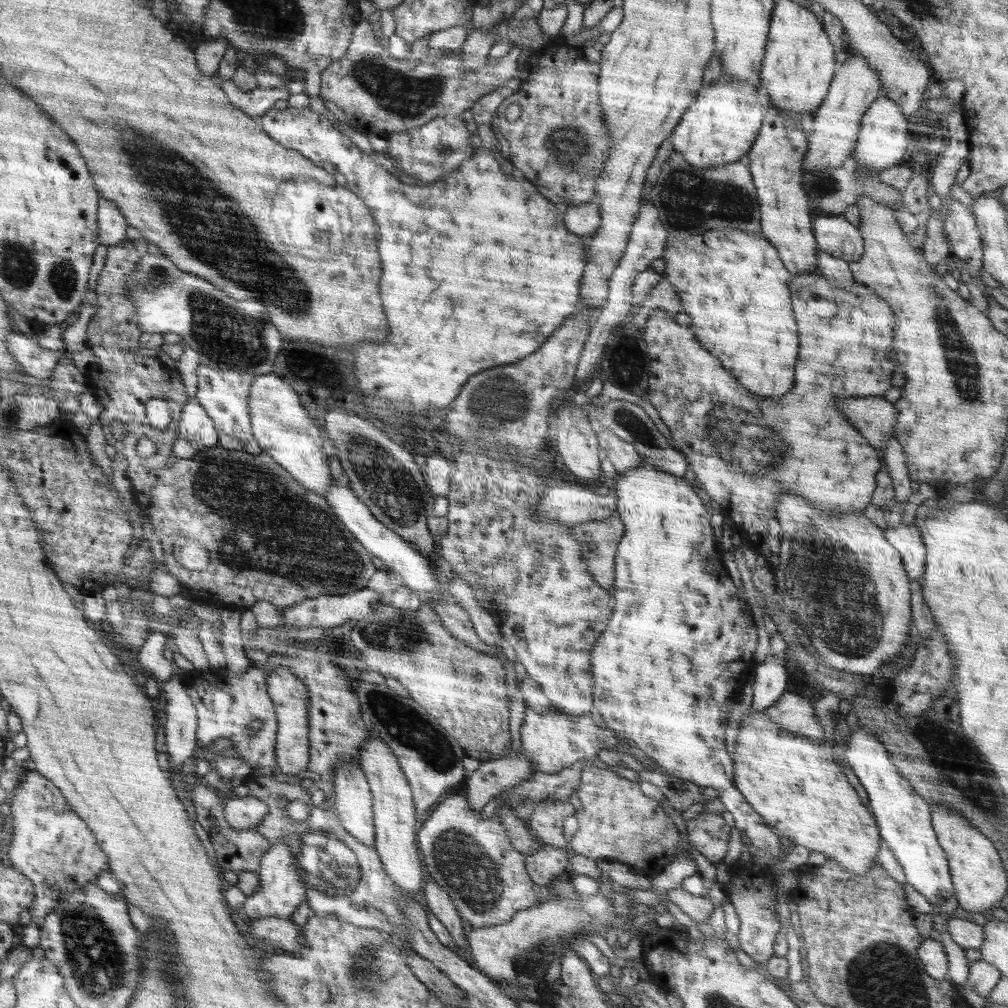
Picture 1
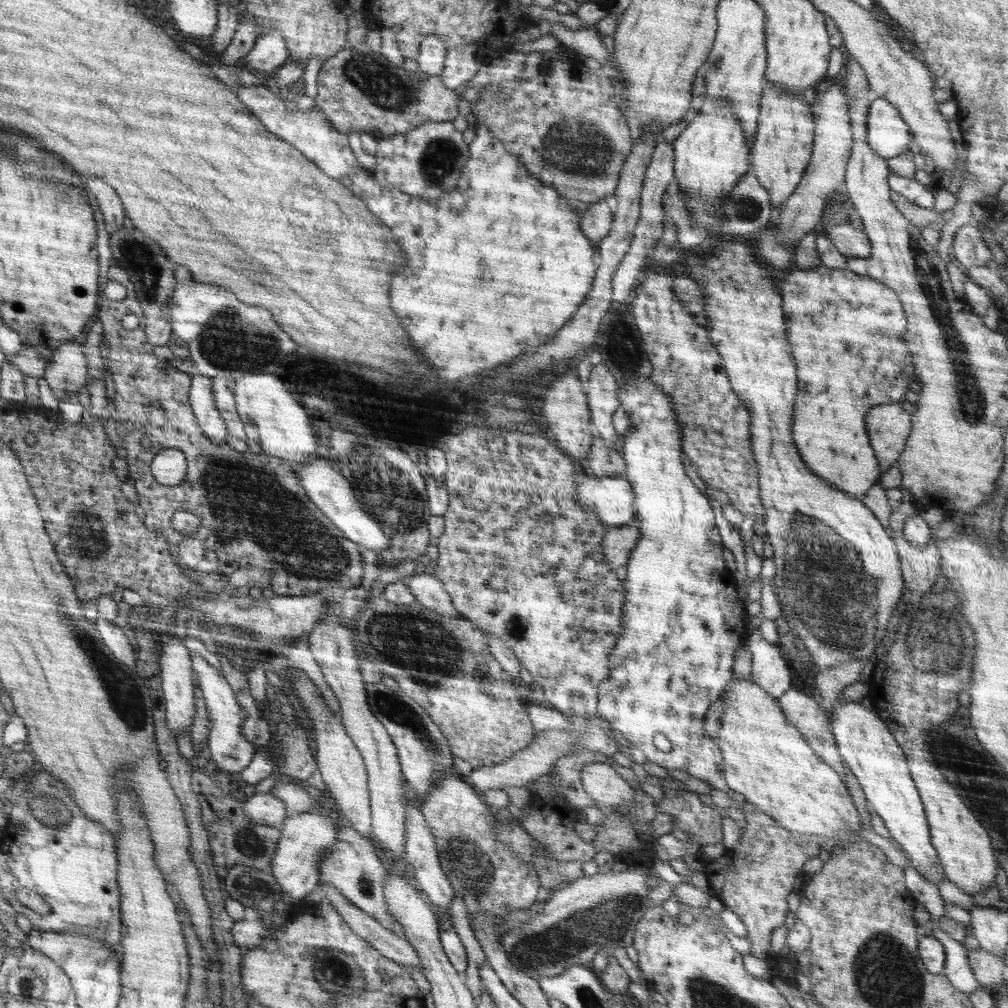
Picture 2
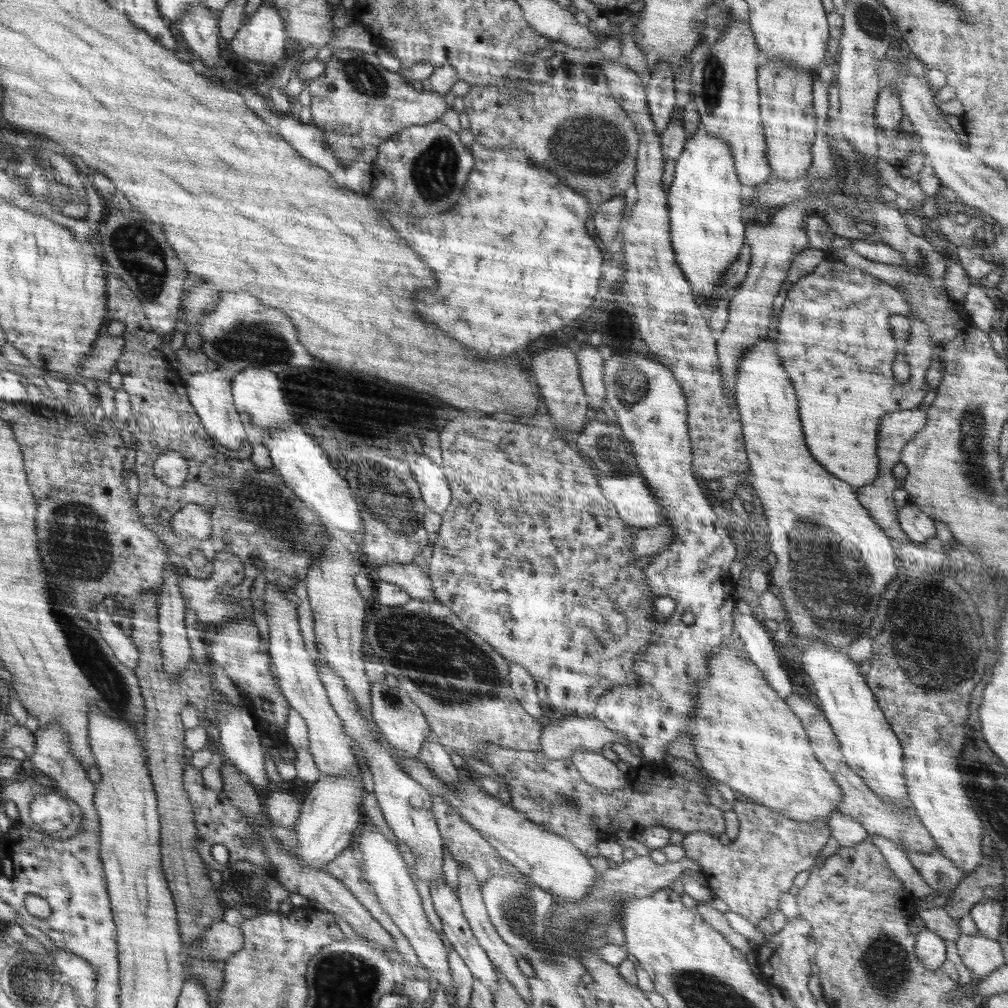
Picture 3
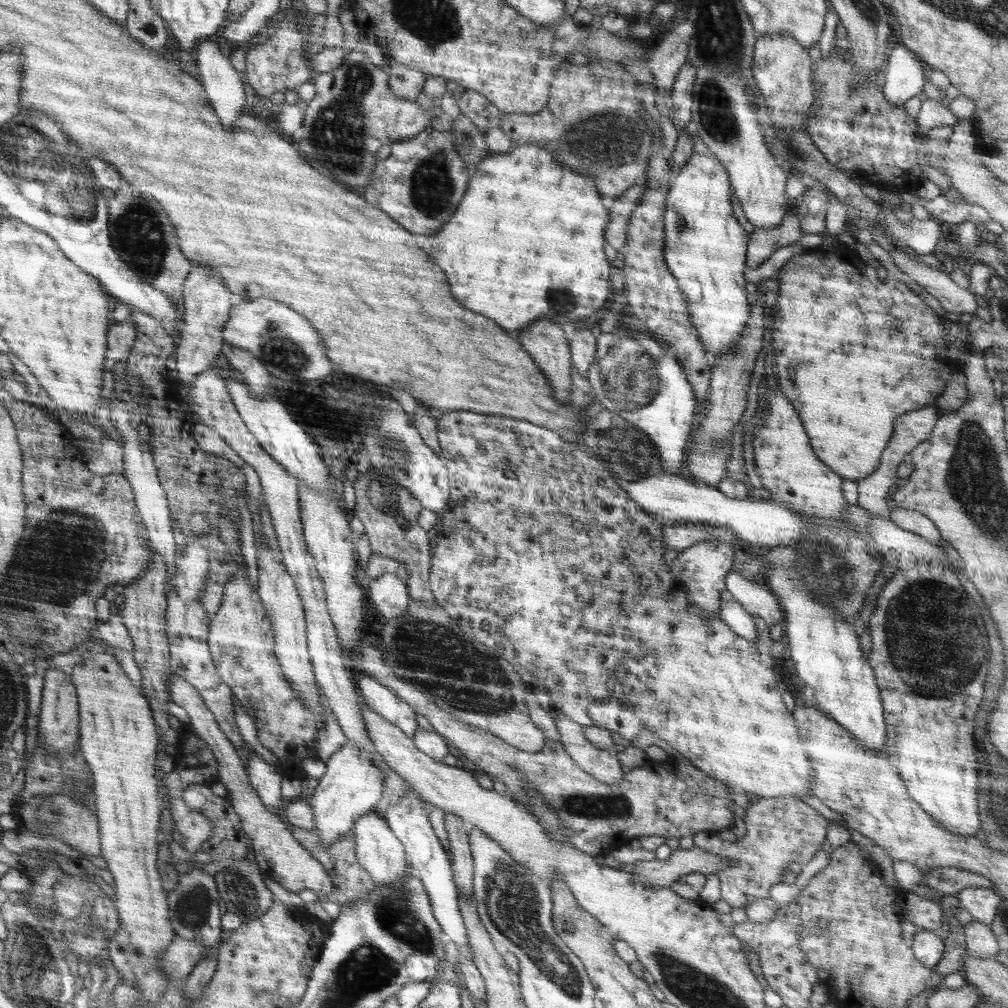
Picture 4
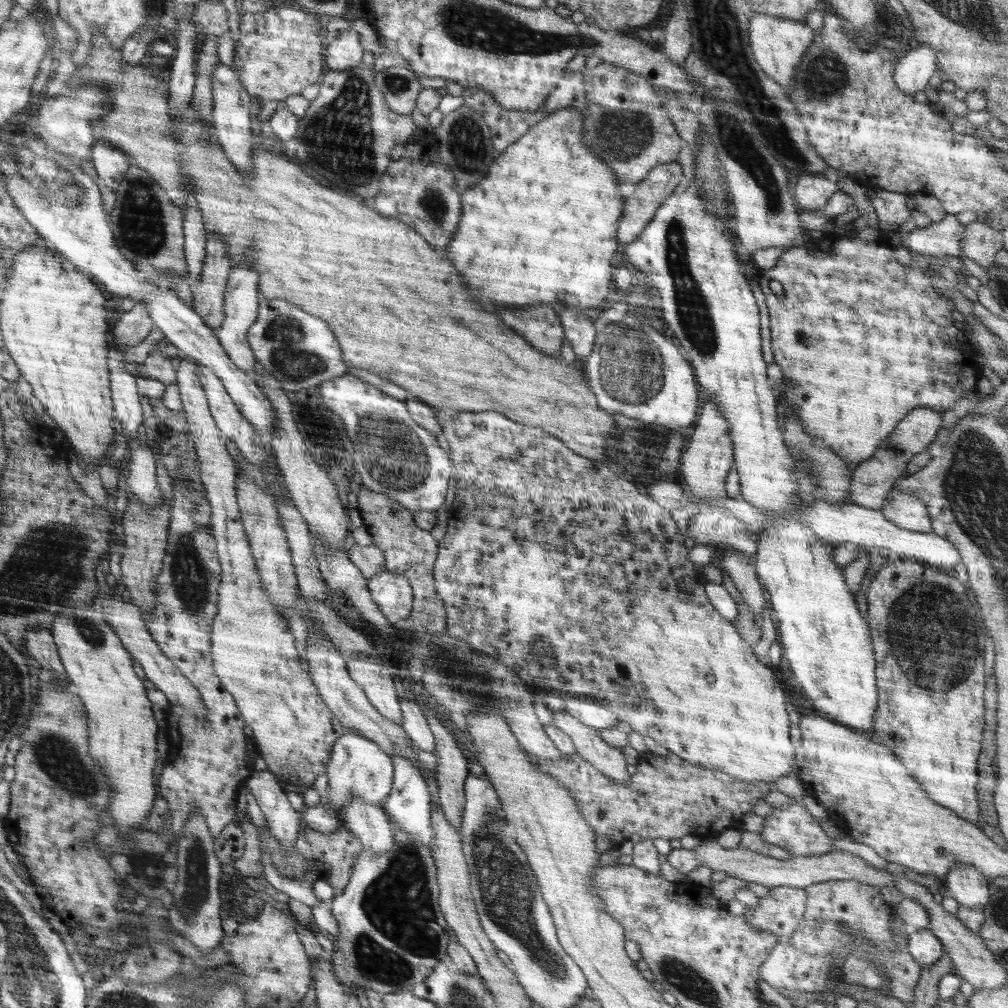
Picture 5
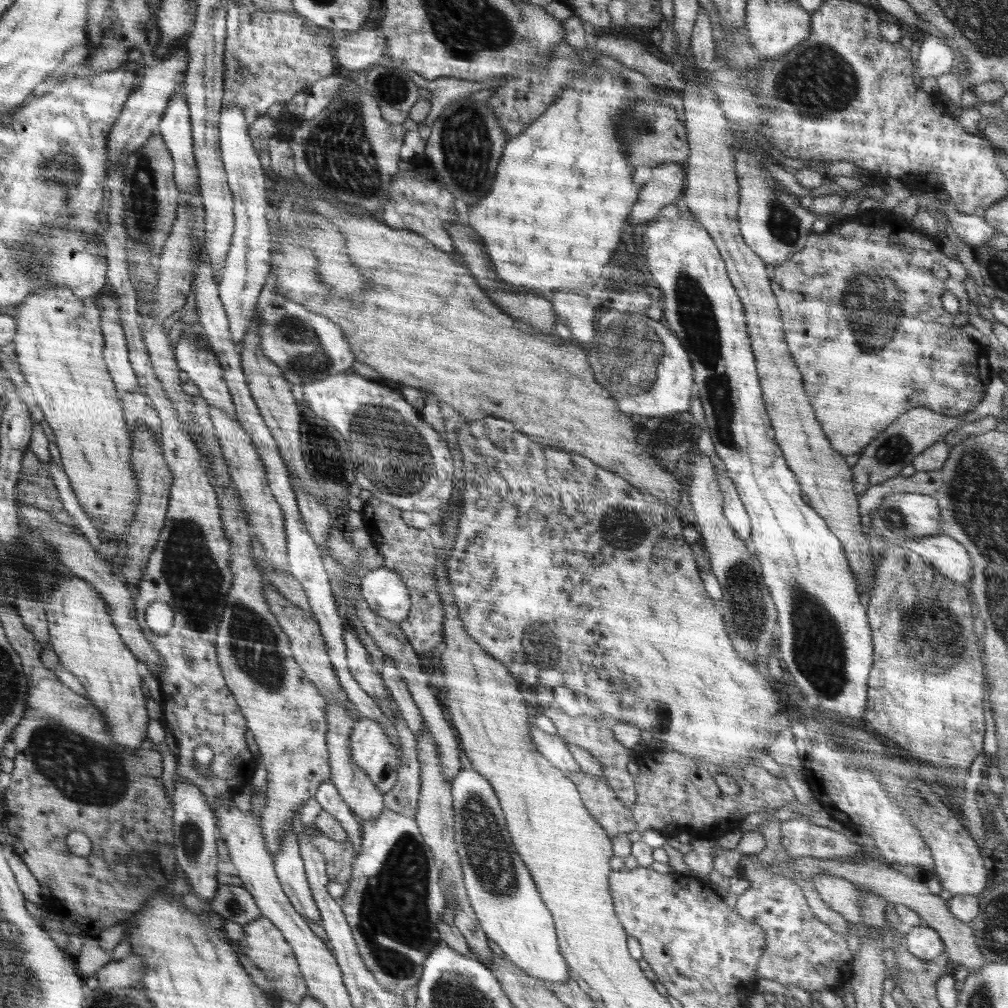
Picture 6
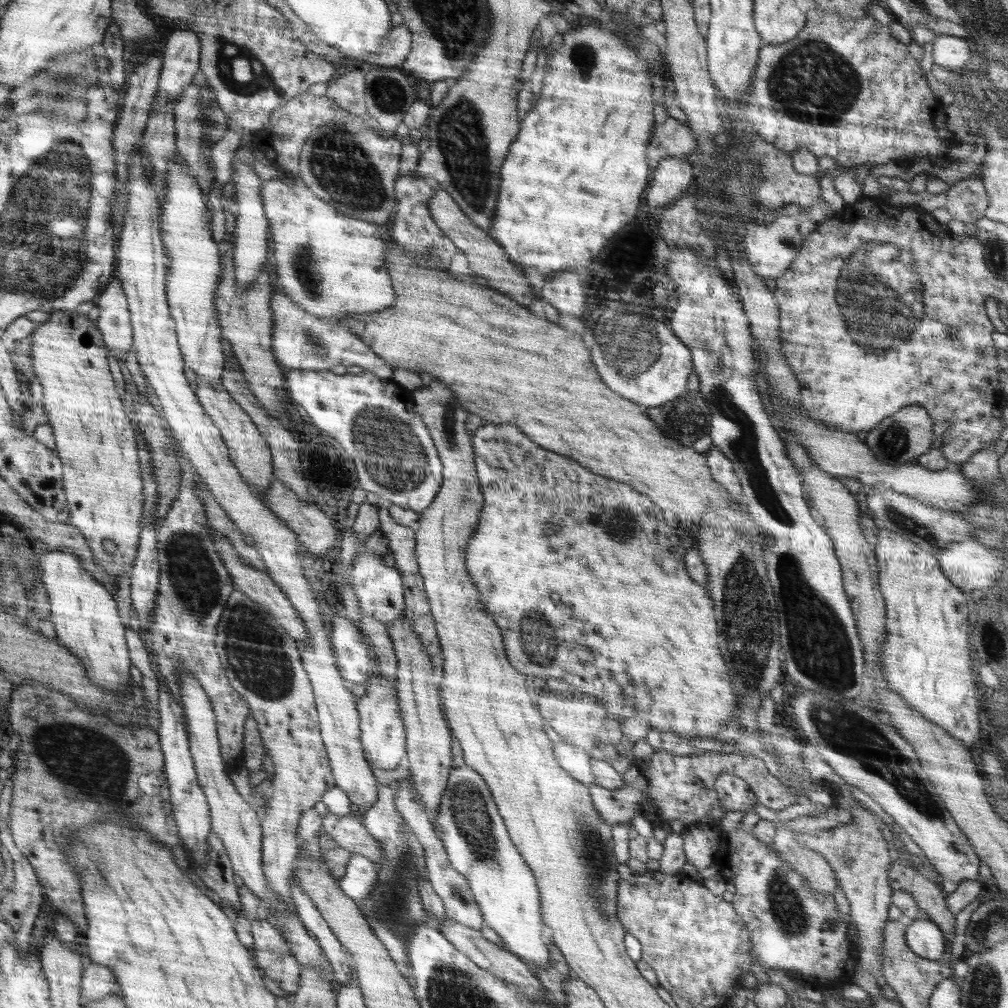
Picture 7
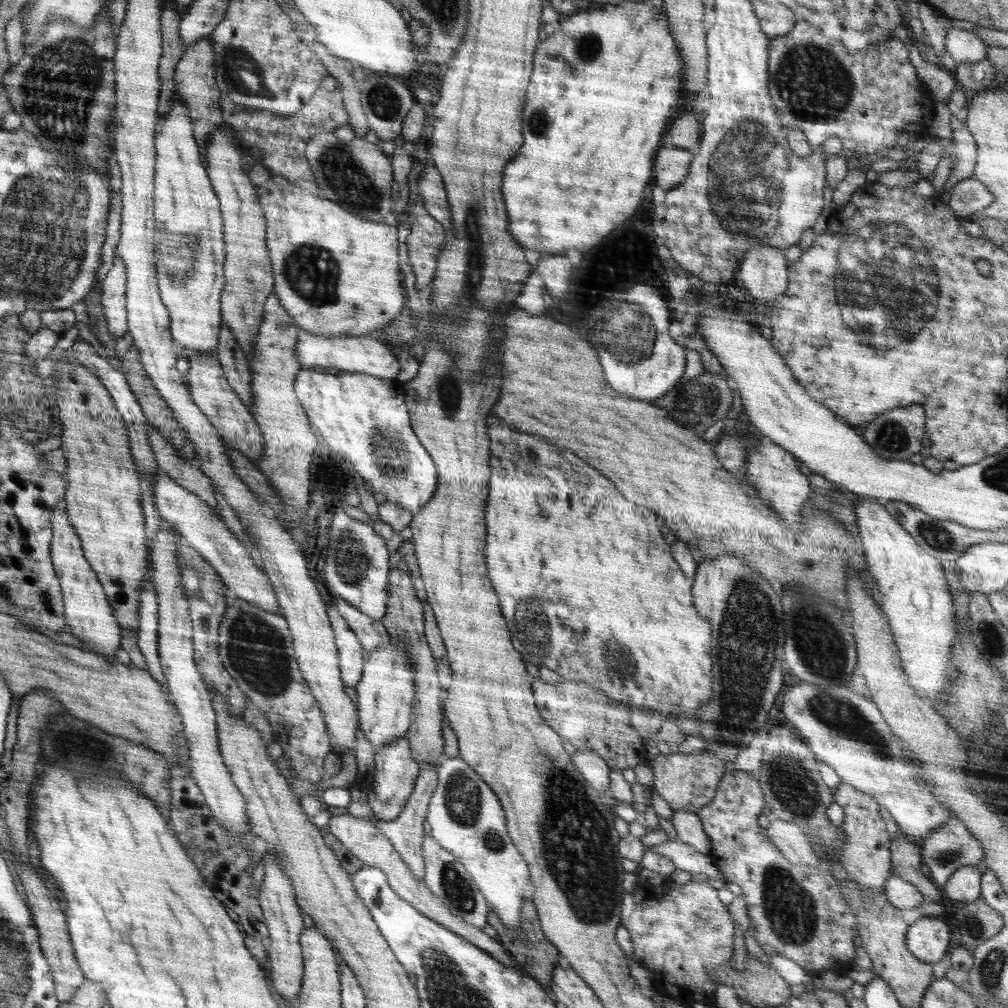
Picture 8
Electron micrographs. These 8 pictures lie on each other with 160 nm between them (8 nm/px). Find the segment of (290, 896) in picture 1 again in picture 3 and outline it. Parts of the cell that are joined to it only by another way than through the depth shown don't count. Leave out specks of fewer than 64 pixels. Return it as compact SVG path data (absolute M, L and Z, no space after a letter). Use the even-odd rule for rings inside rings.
M319 777L314 788L301 804L300 816L294 830L297 834L297 846L292 852L311 867L325 870L345 850L352 840L352 832L358 826L360 806L364 798L363 779L358 777Z

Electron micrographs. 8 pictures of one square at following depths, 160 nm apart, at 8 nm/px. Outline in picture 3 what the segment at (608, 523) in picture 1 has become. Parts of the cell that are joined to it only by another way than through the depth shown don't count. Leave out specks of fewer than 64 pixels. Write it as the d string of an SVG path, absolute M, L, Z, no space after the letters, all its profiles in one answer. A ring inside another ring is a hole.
M668 525L637 528L631 551L634 558L651 556L670 546L675 541L675 532Z

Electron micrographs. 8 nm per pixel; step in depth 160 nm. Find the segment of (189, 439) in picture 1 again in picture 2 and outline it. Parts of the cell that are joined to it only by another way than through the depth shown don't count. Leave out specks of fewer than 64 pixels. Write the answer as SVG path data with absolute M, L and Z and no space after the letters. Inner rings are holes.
M196 375L192 379L193 387L188 393L189 403L192 405L199 427L203 430L204 436L209 437L214 443L226 445L229 429L221 412L217 409L211 377ZM162 448L150 463L150 471L156 482L164 486L176 486L187 473L186 455L177 448Z

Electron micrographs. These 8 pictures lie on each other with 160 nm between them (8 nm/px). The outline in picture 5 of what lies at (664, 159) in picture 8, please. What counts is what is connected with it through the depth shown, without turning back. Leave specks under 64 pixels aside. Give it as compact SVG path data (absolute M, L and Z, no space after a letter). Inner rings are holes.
M672 161L668 164L659 164L655 166L650 173L644 177L635 192L624 200L622 207L622 217L618 221L616 240L623 247L631 244L640 236L644 227L656 215L658 208L670 197L676 190L683 185L683 170L678 161Z

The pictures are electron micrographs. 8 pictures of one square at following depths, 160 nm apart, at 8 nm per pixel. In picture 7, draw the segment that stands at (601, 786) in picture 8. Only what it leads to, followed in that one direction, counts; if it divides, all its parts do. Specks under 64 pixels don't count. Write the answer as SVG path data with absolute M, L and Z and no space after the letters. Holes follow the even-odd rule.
M566 742L555 744L554 756L558 764L569 772L578 782L590 785L595 782L591 769L591 756L577 746Z

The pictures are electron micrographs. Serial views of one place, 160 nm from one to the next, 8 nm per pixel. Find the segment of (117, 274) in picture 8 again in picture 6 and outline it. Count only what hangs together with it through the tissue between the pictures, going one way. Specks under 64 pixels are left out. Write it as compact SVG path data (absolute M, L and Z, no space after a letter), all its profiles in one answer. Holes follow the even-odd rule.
M102 295L99 297L102 303L102 316L101 325L105 331L106 337L106 348L104 350L104 357L106 364L109 365L110 376L113 376L114 384L117 385L118 396L124 396L126 392L134 392L139 390L139 382L131 367L131 362L129 361L129 352L126 342L126 337L124 334L124 329L120 321L120 308L119 302L116 302L114 298L107 295Z

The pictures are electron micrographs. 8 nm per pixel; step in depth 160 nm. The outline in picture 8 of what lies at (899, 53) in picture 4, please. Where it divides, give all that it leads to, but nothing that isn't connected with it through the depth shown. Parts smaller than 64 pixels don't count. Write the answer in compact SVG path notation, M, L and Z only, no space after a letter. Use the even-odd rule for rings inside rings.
M950 28L947 31L945 50L957 64L980 62L987 58L987 49L987 44L970 30Z

